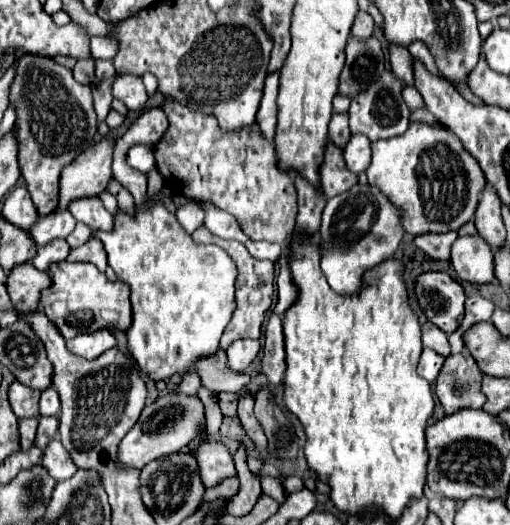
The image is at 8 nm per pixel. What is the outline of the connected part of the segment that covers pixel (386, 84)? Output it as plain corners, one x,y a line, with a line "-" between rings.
384,71
382,77
378,77
378,81
374,81
374,85
370,85
370,89
366,89
366,93
362,93
362,97
356,97
352,101
352,105
348,109
350,131
362,133
370,141
402,135
410,123
410,111
406,107
406,103
402,101
402,89
404,87
406,87
406,83
402,79
394,77
392,71

